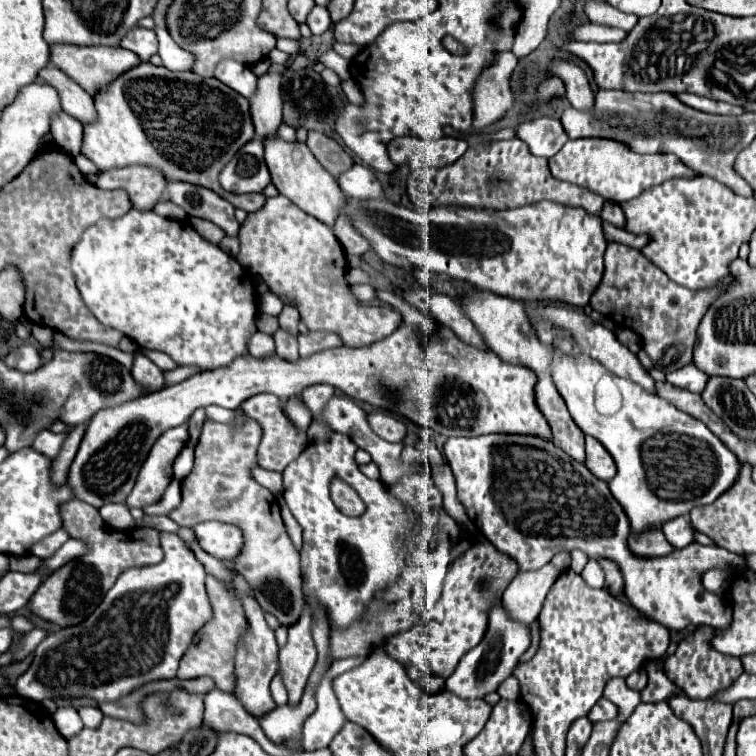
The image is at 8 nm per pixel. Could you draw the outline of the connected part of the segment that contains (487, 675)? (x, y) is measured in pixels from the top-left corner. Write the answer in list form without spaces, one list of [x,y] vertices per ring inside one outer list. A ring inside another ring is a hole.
[[[497,604],[489,612],[489,628],[485,638],[479,642],[479,646],[475,646],[475,650],[469,650],[469,654],[463,656],[463,662],[459,662],[455,672],[445,680],[445,690],[453,692],[461,700],[475,700],[475,698],[483,698],[489,692],[495,692],[497,686],[511,676],[511,670],[517,666],[519,658],[529,648],[529,644],[531,638],[527,624],[511,622],[511,618],[507,618],[507,612],[501,608],[501,604]]]

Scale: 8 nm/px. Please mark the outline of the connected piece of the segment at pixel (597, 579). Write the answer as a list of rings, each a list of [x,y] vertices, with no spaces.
[[[589,560],[581,574],[583,574],[585,582],[591,584],[593,588],[603,588],[603,584],[605,584],[605,572],[603,572],[603,568],[599,566],[597,560]]]

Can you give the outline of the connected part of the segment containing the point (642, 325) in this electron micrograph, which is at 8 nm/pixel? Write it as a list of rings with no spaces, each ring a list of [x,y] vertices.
[[[609,242],[605,252],[605,274],[599,290],[591,296],[591,308],[601,312],[625,328],[637,332],[643,340],[643,350],[649,354],[657,370],[665,374],[675,372],[691,362],[693,346],[697,338],[697,326],[707,310],[707,306],[719,296],[725,284],[731,280],[727,276],[715,286],[715,290],[693,292],[671,282],[655,264],[647,262],[643,254],[631,246]]]

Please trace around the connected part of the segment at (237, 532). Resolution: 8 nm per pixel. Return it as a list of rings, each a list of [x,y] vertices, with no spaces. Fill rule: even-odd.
[[[201,522],[193,526],[199,546],[215,558],[235,558],[243,550],[243,532],[233,524],[223,522]]]

